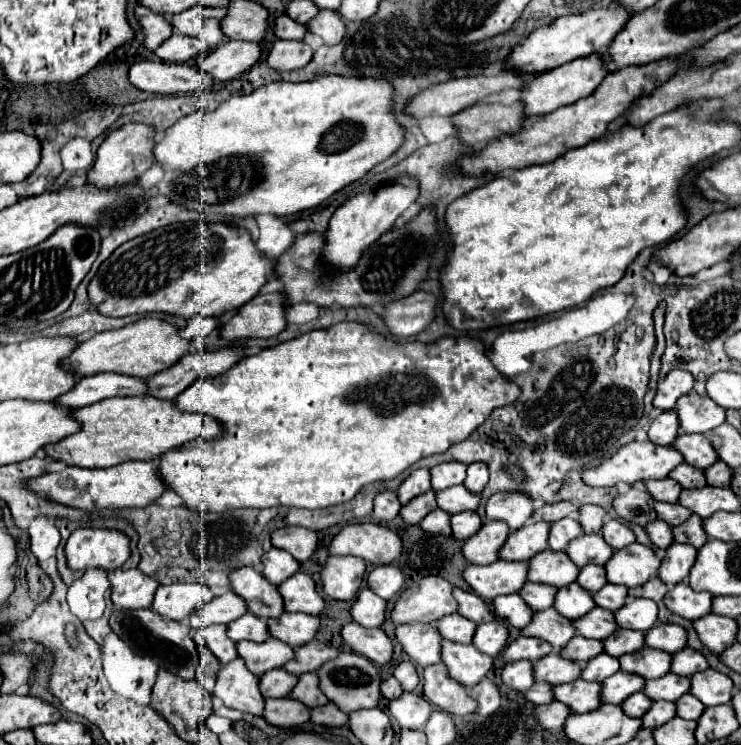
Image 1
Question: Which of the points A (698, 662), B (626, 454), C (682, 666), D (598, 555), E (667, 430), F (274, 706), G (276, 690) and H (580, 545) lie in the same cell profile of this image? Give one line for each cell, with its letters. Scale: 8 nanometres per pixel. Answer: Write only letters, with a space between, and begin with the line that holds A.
A C
B
D H
E
F
G

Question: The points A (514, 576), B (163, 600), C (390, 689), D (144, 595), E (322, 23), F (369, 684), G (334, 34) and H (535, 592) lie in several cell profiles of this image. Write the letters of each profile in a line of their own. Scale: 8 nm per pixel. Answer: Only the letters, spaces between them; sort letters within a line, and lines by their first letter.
A
B
C
D
E G
F
H

